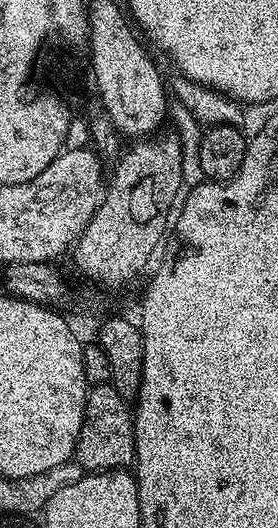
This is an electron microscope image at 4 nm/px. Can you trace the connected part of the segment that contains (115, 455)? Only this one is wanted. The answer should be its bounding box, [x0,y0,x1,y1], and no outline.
[75,382,136,472]

